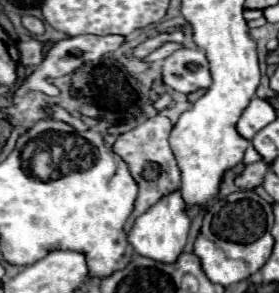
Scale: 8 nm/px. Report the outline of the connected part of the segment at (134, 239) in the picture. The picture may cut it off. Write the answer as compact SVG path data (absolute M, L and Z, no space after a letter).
M173 192L165 198L161 198L155 206L151 206L145 214L141 214L135 220L135 226L131 228L127 240L139 256L151 258L155 262L171 262L173 264L175 258L179 258L179 254L185 248L189 226L191 226L191 218L189 218L189 212L185 210L183 198L179 192Z

